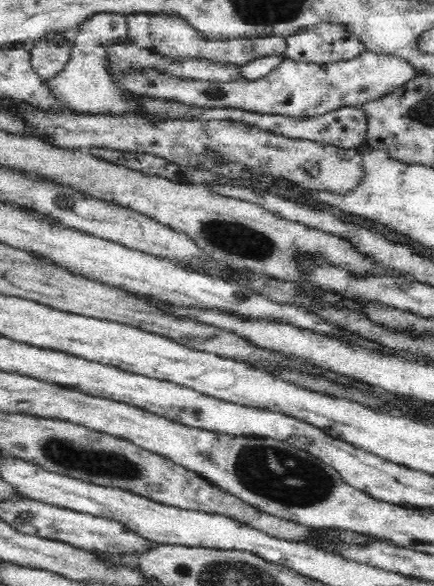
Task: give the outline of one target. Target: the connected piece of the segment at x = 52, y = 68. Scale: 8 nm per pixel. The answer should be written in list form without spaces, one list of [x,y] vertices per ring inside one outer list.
[[[50,33],[29,44],[31,66],[43,81],[58,75],[70,61],[74,42],[71,33],[65,34]]]

